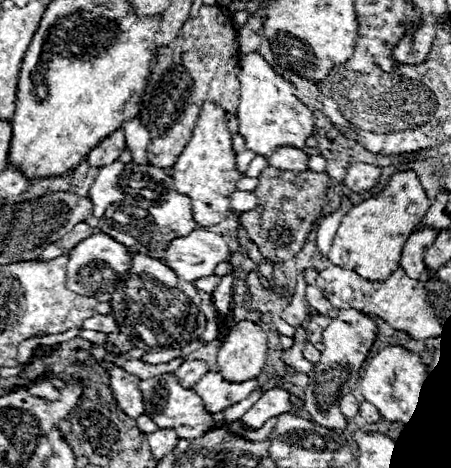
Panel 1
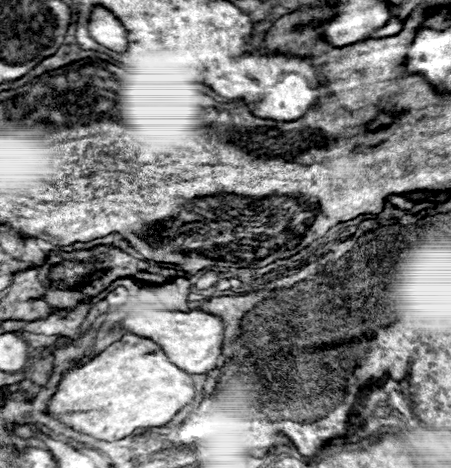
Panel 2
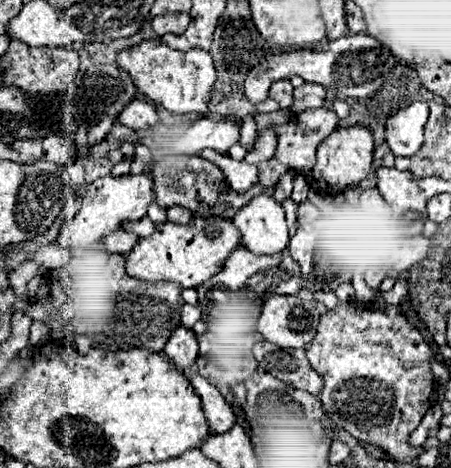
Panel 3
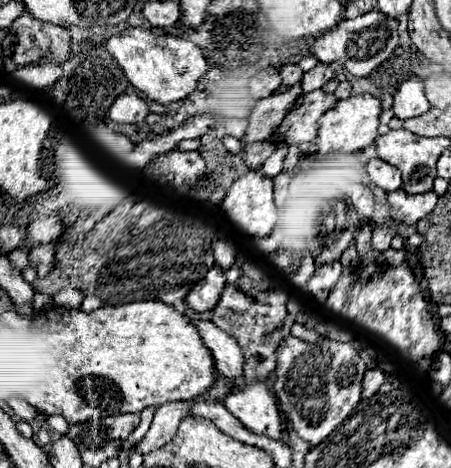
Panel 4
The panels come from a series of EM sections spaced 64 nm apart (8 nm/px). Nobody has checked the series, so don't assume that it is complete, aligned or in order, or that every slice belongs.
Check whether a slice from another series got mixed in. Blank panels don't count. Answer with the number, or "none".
2

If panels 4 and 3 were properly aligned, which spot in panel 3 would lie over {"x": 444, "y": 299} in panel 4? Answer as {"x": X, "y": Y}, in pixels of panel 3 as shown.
{"x": 443, "y": 336}

